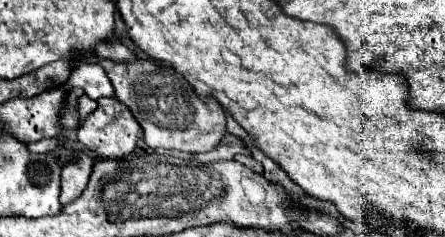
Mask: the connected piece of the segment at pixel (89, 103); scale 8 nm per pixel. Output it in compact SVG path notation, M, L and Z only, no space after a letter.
M82 95L82 97L80 97L80 101L78 101L80 121L84 121L84 119L88 117L88 113L90 113L90 111L94 111L94 109L96 109L96 101L94 101L94 99L90 99L88 95Z

